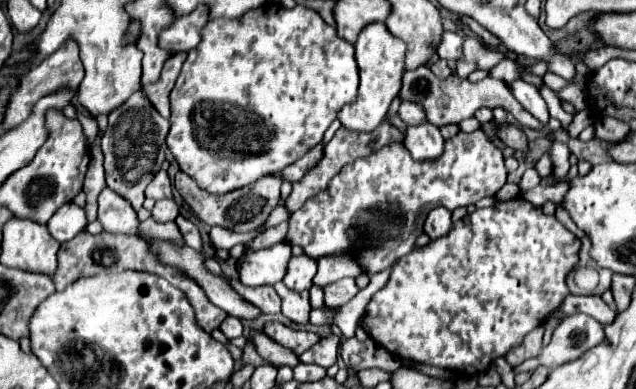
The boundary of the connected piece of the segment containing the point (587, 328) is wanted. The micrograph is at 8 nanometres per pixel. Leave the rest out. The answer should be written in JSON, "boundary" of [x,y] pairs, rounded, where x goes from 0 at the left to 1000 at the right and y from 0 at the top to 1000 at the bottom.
{"boundary":[[[893,810],[871,846],[865,887],[855,892],[843,923],[821,933],[811,954],[840,954],[846,938],[871,949],[877,938],[887,938],[890,928],[909,923],[915,907],[921,907],[921,897],[931,897],[934,887],[943,887],[950,877],[947,846],[950,841],[931,815]]]}

